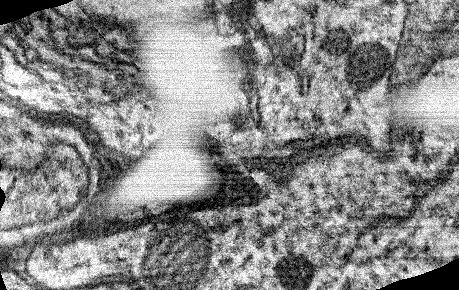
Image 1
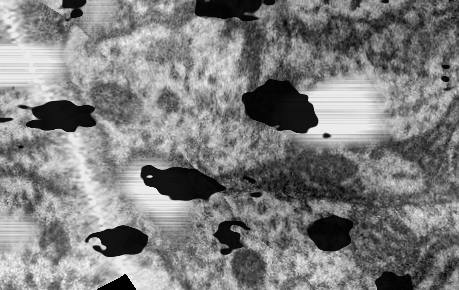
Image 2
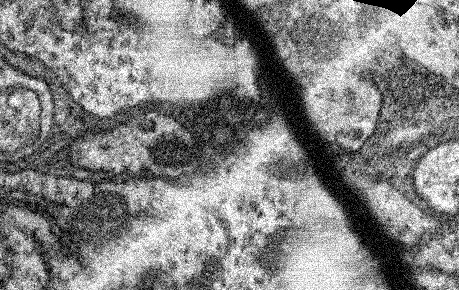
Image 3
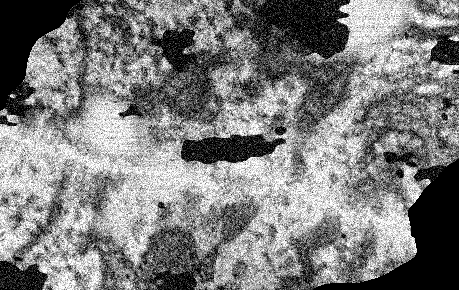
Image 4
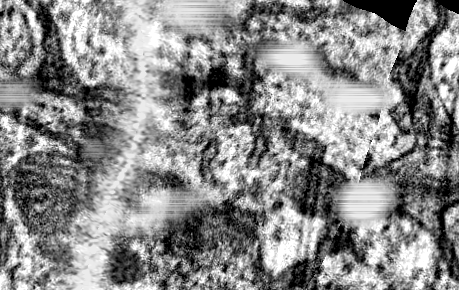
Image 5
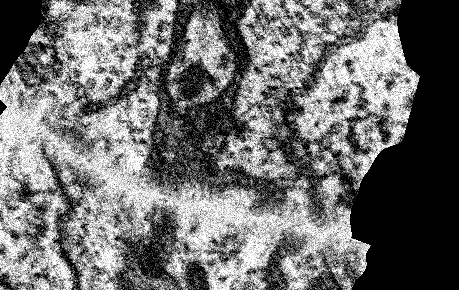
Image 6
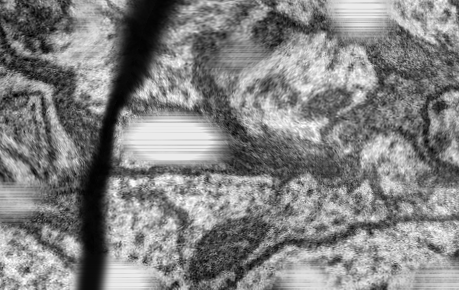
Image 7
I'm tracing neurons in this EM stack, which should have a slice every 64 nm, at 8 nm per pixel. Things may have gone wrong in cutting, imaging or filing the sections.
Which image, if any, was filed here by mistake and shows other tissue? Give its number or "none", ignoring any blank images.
none

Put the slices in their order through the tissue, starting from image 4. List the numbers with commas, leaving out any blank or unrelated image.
4, 5, 1, 2, 3, 6, 7

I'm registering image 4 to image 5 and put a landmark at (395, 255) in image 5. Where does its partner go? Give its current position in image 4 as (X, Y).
(74, 281)

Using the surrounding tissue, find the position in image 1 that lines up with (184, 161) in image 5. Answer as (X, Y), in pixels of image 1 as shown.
(249, 149)

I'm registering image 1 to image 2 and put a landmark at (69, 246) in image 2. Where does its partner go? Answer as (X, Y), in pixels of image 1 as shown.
(449, 222)

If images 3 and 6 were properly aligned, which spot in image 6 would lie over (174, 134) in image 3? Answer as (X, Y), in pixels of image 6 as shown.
(210, 79)

